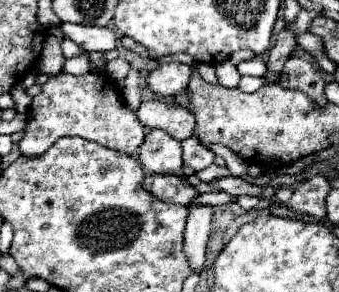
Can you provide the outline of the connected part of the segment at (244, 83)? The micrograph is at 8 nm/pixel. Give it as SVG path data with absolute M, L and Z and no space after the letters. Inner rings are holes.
M241 77L237 89L241 89L243 93L253 93L253 91L257 91L263 83L265 83L263 77Z

